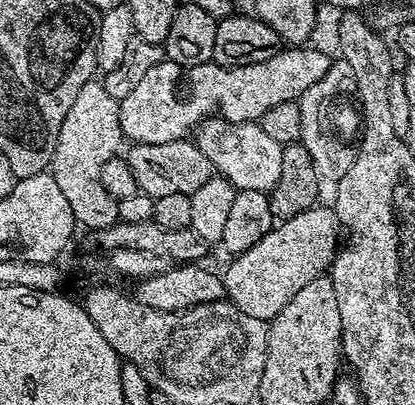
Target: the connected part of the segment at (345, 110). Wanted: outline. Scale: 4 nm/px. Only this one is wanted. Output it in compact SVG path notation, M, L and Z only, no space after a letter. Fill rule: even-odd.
M339 58L330 63L323 77L319 78L319 81L306 90L298 100L300 106L300 143L304 144L314 162L341 162L341 156L345 148L349 150L350 161L355 162L356 145L363 122L357 107L356 94L357 87L355 86L355 74L352 67L348 65L346 60Z

